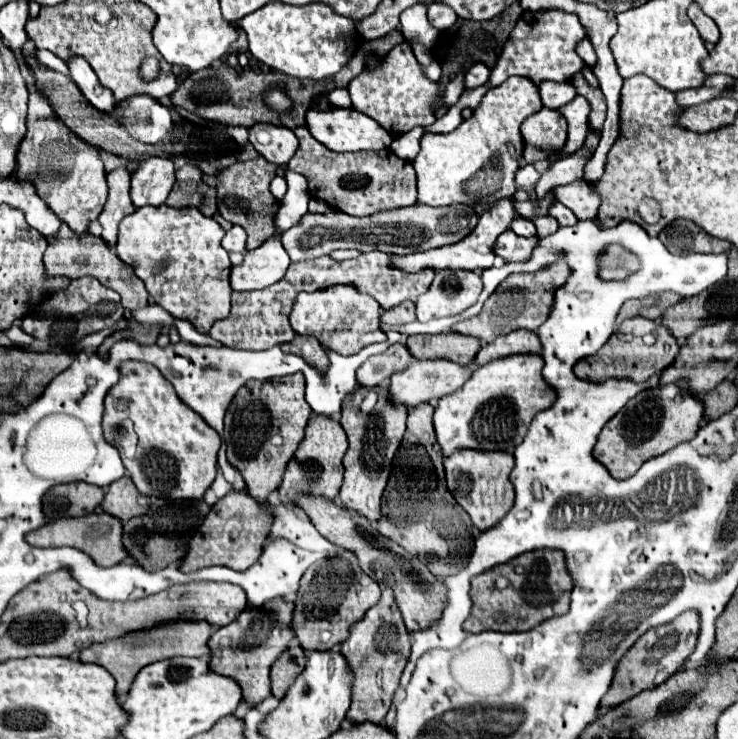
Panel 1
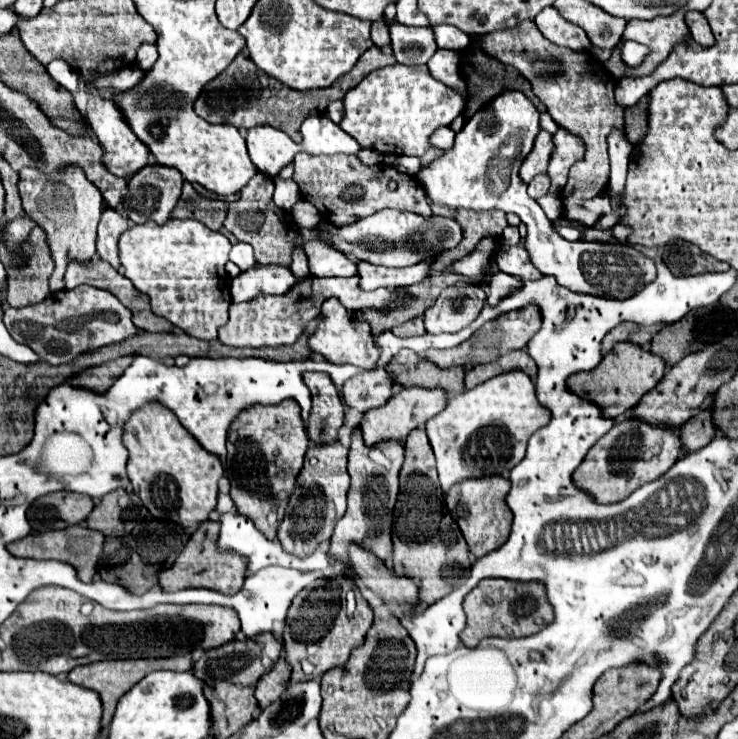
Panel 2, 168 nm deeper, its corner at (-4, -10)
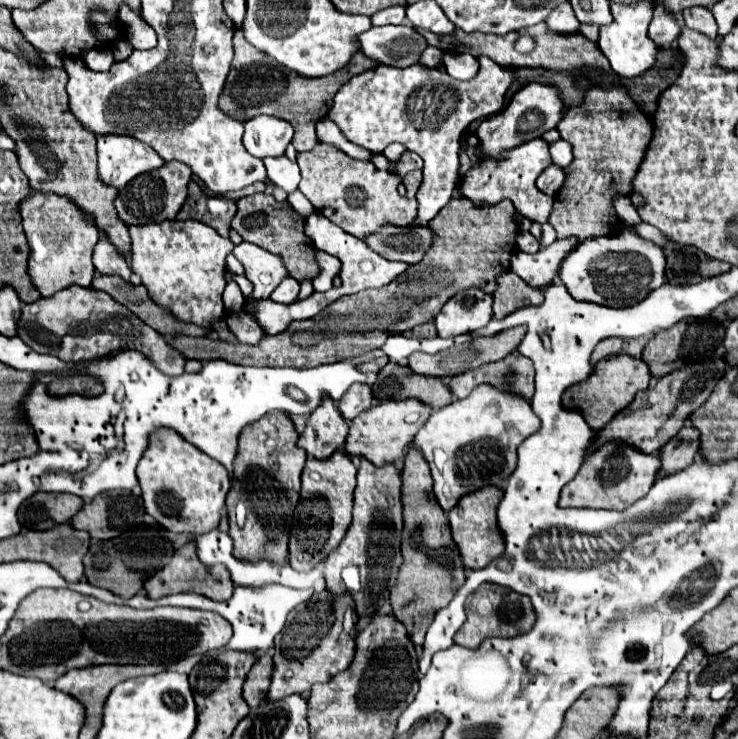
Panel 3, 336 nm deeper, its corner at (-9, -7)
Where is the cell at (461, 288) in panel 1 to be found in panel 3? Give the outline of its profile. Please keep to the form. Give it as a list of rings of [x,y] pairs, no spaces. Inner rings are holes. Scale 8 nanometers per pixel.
[[[479,288],[457,292],[451,300],[447,300],[439,316],[435,318],[437,336],[453,338],[483,328],[493,318],[491,304],[493,298]]]

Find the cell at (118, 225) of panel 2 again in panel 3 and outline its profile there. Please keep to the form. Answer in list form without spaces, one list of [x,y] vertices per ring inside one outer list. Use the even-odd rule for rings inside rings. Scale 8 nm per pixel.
[[[101,236],[99,244],[95,246],[95,252],[93,252],[93,266],[99,274],[107,274],[107,276],[121,276],[125,282],[129,282],[129,276],[131,276],[131,268],[129,268],[129,262],[123,260],[117,252],[115,252],[115,246],[105,238]]]

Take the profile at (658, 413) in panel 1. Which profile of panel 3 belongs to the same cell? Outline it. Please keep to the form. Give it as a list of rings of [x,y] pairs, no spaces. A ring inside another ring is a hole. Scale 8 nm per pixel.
[[[609,442],[605,444],[605,448],[599,448],[591,454],[587,454],[587,458],[583,460],[579,472],[575,474],[575,478],[563,486],[561,490],[561,498],[559,498],[559,506],[561,508],[605,508],[605,510],[625,510],[627,506],[631,506],[633,502],[637,502],[639,498],[643,498],[649,488],[653,486],[655,478],[659,472],[659,458],[657,456],[643,456],[641,452],[635,452],[635,448],[627,448],[625,444],[615,444]]]

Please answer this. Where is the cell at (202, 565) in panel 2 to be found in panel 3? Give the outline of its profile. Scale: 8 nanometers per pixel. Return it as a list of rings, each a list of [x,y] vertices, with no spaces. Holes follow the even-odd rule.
[[[187,542],[173,554],[173,558],[167,566],[163,566],[159,572],[155,572],[153,576],[149,576],[145,580],[143,588],[145,588],[147,598],[153,598],[153,600],[167,596],[167,594],[177,594],[177,592],[195,592],[205,598],[225,602],[231,596],[235,586],[231,584],[231,578],[227,576],[227,568],[223,568],[221,564],[217,564],[217,566],[199,564],[199,558],[195,558],[195,544]]]

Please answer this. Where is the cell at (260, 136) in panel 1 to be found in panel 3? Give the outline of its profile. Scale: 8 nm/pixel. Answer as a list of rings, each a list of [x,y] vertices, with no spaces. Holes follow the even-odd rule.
[[[255,116],[243,122],[243,146],[249,154],[257,158],[281,156],[293,138],[293,128],[289,122],[271,116]]]

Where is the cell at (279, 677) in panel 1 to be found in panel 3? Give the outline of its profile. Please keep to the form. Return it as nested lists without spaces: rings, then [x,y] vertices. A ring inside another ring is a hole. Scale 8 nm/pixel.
[[[263,652],[263,656],[257,656],[255,666],[245,678],[243,684],[243,700],[249,704],[249,708],[257,708],[259,702],[263,700],[263,692],[269,688],[269,678],[271,678],[271,656],[273,652]]]

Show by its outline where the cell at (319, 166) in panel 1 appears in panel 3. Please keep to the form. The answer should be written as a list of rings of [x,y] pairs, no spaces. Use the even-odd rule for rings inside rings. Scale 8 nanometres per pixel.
[[[321,142],[313,150],[301,152],[297,156],[297,164],[301,168],[299,190],[307,196],[313,208],[357,238],[367,238],[385,224],[407,226],[415,220],[415,194],[421,184],[421,170],[413,170],[407,176],[397,176],[387,170],[375,168],[371,162],[355,160],[341,150]],[[399,184],[405,186],[405,196],[399,194]]]

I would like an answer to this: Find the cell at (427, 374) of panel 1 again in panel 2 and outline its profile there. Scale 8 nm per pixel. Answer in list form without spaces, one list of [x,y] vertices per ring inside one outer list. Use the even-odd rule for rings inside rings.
[[[404,387],[400,393],[392,395],[382,407],[370,409],[364,413],[364,419],[360,423],[364,441],[374,445],[378,441],[386,439],[400,439],[404,441],[408,433],[416,427],[422,427],[428,419],[432,419],[438,411],[446,407],[446,391],[436,387],[436,389],[424,389],[424,387]]]

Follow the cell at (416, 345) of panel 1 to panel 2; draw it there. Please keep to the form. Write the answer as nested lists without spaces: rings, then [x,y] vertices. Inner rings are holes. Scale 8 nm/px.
[[[410,349],[394,355],[386,369],[394,371],[394,379],[404,387],[442,387],[448,393],[464,391],[464,367],[438,367]]]

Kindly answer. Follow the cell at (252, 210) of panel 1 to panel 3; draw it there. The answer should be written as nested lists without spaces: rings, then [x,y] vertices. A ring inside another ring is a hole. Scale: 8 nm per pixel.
[[[253,194],[245,196],[237,202],[237,214],[231,222],[231,228],[237,230],[245,242],[257,244],[263,250],[269,250],[283,258],[289,274],[297,280],[313,280],[319,274],[319,264],[315,258],[315,246],[311,238],[305,236],[305,218],[297,214],[289,202],[277,202],[271,194]]]

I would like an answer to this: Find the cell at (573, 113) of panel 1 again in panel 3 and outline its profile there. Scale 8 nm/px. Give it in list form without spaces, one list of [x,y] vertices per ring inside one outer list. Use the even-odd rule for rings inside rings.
[[[557,140],[555,144],[549,146],[549,150],[551,150],[551,158],[553,158],[555,164],[559,164],[559,166],[563,166],[563,168],[571,164],[573,152],[571,152],[571,144],[569,144],[569,142]]]

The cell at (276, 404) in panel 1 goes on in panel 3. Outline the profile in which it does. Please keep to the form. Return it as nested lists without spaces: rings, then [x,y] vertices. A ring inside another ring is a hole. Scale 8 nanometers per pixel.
[[[271,412],[263,420],[247,426],[239,438],[239,450],[233,470],[233,486],[227,494],[229,536],[233,540],[233,554],[241,560],[271,560],[273,564],[287,564],[289,560],[289,528],[293,510],[299,502],[301,472],[307,454],[297,446],[297,430],[285,412]],[[269,462],[277,462],[279,470],[273,470]],[[245,502],[247,522],[241,530],[235,522],[235,506]]]

